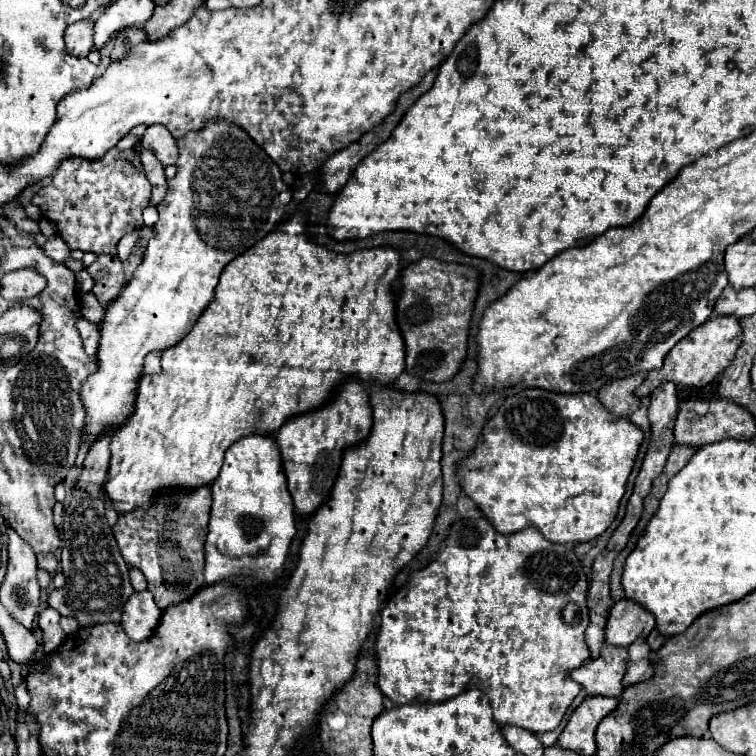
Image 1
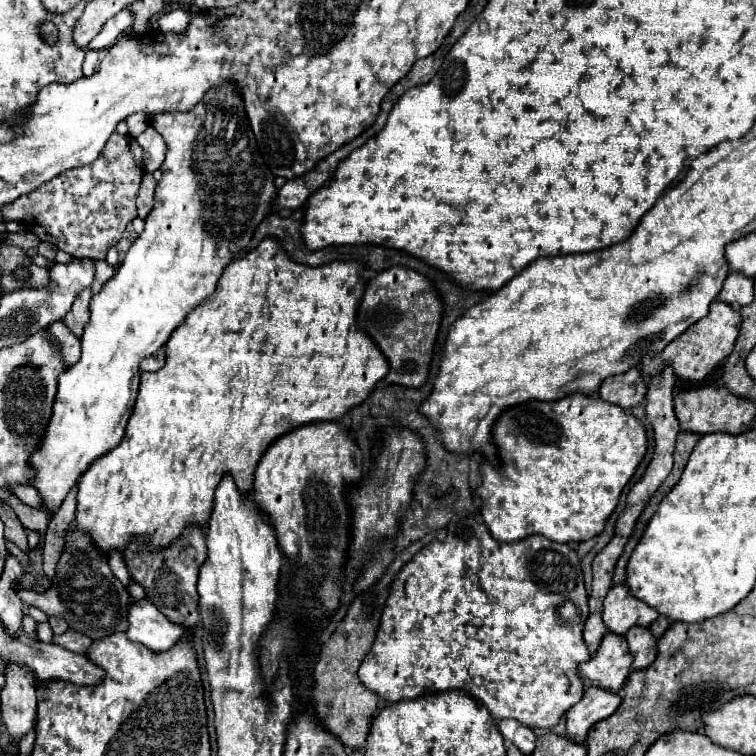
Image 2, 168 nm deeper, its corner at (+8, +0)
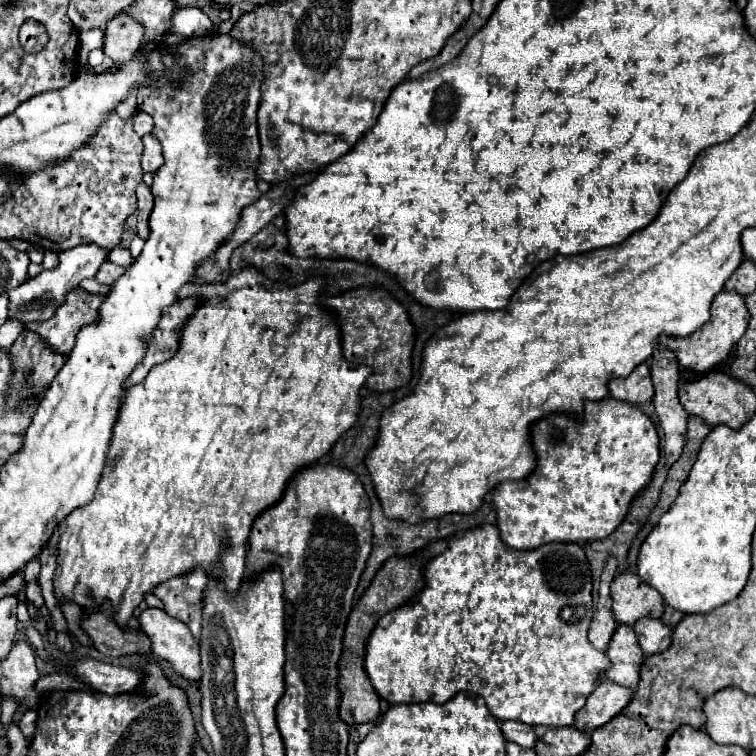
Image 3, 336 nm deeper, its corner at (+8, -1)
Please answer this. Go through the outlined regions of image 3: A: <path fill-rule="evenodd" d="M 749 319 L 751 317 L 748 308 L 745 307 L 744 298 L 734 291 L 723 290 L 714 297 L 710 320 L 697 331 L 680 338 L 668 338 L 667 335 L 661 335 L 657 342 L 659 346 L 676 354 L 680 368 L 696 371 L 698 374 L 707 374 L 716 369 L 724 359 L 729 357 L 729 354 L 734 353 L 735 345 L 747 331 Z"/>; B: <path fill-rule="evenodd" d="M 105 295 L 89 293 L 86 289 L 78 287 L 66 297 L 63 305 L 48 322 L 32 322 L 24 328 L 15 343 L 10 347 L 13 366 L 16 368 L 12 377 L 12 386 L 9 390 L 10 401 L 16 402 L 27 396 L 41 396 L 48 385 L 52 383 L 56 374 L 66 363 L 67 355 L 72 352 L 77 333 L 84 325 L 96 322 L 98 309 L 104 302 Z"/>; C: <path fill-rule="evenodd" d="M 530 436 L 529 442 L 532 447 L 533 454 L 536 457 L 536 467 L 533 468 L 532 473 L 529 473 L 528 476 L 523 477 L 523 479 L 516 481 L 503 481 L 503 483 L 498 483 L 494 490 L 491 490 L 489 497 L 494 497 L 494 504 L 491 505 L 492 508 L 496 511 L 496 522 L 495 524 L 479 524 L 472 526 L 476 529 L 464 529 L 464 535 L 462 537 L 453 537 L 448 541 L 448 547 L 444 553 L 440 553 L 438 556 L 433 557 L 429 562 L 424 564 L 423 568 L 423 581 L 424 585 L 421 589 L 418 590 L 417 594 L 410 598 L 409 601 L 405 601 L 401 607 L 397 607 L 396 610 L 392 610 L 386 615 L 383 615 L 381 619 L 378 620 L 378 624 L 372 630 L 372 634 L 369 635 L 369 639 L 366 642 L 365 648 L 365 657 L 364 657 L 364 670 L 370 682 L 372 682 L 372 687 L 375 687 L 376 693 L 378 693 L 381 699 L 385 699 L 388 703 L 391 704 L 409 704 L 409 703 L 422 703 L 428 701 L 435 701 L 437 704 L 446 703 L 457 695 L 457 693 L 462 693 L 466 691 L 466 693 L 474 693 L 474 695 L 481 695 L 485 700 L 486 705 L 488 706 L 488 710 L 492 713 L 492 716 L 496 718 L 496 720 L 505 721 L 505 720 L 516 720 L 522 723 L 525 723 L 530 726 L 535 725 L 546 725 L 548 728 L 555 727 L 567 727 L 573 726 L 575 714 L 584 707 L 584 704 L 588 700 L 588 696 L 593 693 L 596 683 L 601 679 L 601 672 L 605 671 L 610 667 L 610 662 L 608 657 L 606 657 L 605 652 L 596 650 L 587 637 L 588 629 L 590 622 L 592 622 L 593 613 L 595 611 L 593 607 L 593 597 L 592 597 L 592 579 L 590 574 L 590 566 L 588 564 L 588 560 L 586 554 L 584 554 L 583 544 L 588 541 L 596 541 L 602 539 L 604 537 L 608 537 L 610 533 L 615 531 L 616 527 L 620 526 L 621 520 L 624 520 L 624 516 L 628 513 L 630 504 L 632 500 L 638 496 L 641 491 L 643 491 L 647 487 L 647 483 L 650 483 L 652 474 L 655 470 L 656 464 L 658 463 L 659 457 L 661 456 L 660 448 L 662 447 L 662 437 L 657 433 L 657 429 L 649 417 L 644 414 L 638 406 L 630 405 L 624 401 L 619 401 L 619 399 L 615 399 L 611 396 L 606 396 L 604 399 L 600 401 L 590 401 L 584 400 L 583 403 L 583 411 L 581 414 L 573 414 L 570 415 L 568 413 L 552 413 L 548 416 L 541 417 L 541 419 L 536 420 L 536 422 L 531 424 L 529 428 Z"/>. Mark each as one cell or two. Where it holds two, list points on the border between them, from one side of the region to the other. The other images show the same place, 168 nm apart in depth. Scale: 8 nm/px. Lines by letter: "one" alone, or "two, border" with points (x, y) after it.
A: one
B: two, border (25, 327), (37, 332), (55, 350), (66, 355)
C: two, border (495, 524), (499, 538), (516, 549), (535, 548), (553, 541), (573, 541), (581, 545)

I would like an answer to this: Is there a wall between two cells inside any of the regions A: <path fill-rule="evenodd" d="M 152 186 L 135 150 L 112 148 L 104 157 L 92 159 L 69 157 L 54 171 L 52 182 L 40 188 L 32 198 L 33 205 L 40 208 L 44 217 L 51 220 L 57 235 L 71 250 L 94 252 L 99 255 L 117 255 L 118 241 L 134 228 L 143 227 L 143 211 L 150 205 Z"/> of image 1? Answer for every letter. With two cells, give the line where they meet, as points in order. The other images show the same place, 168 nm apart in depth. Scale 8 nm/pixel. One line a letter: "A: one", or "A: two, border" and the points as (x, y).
A: one

